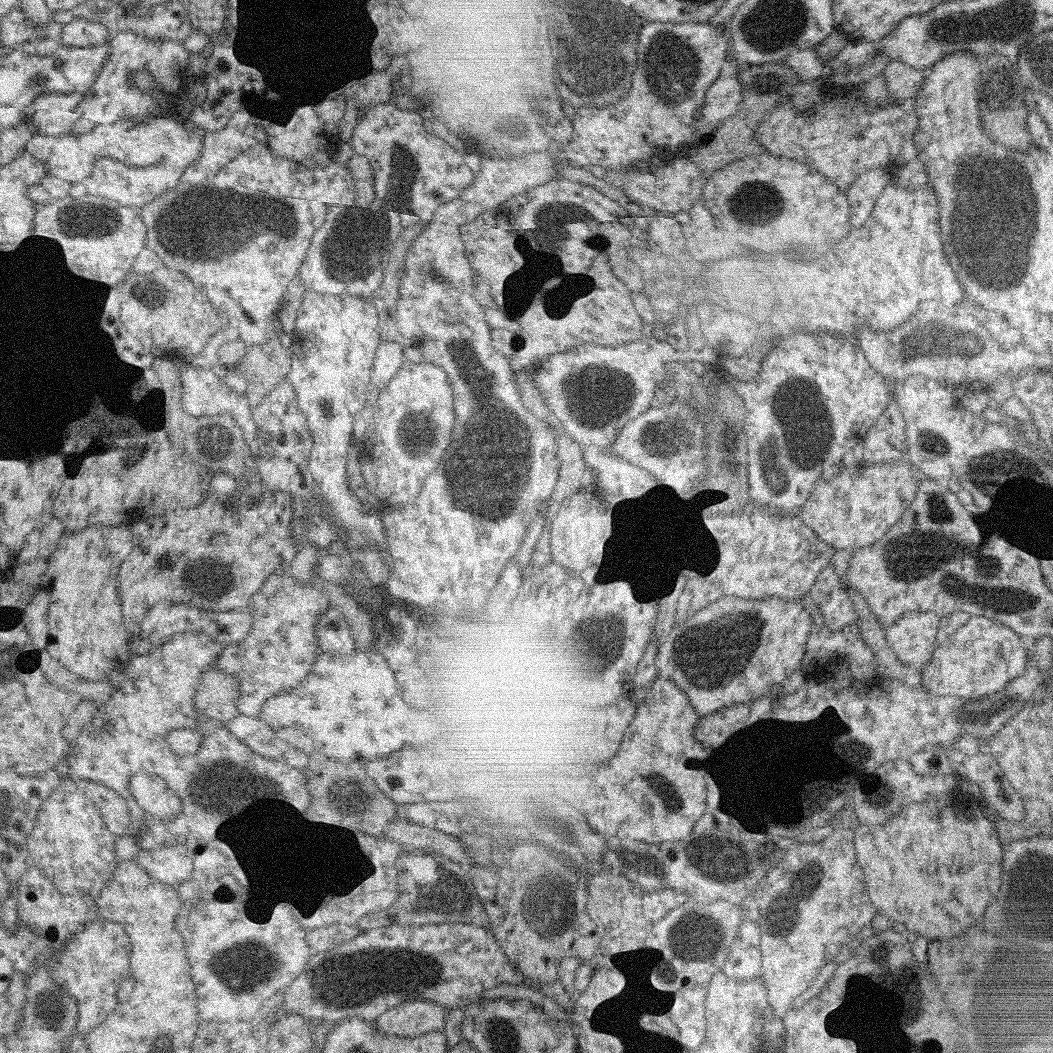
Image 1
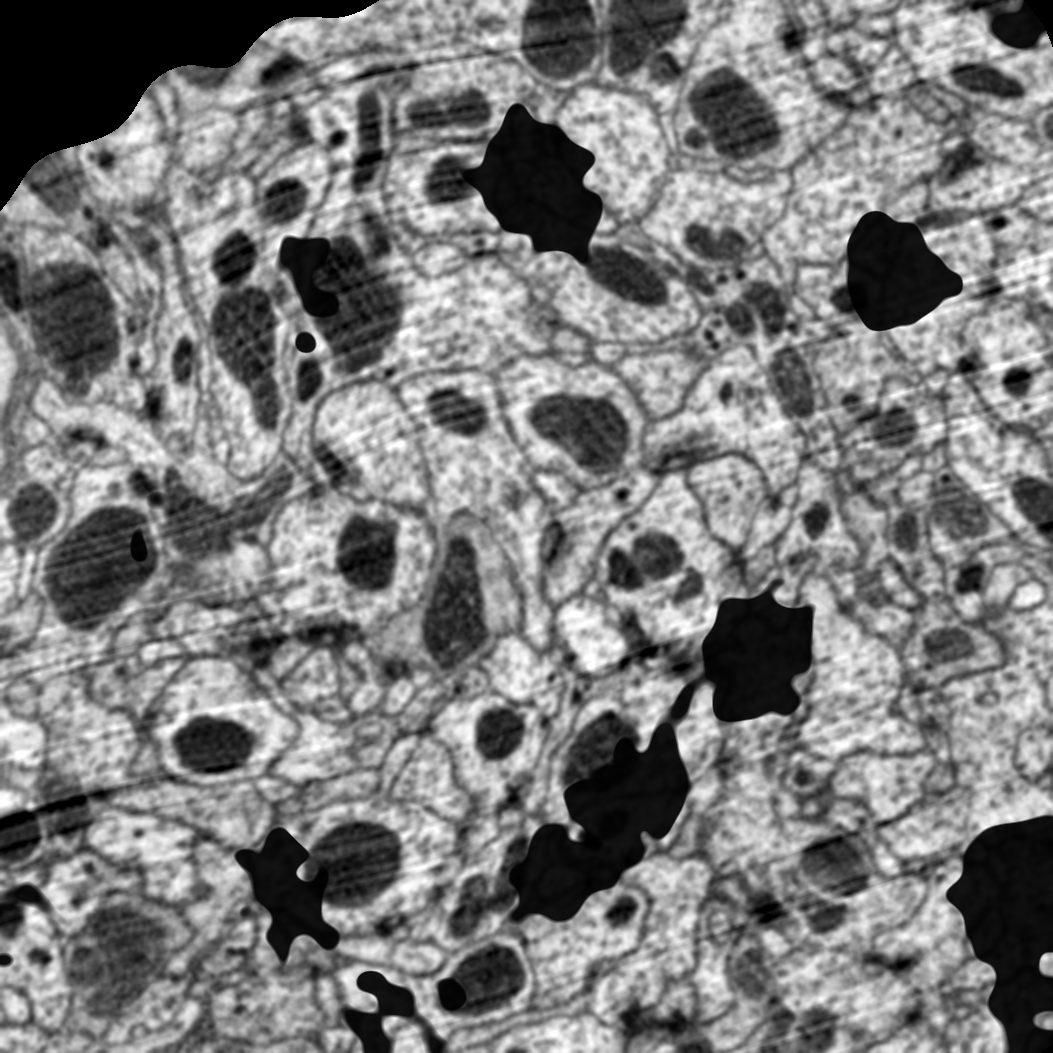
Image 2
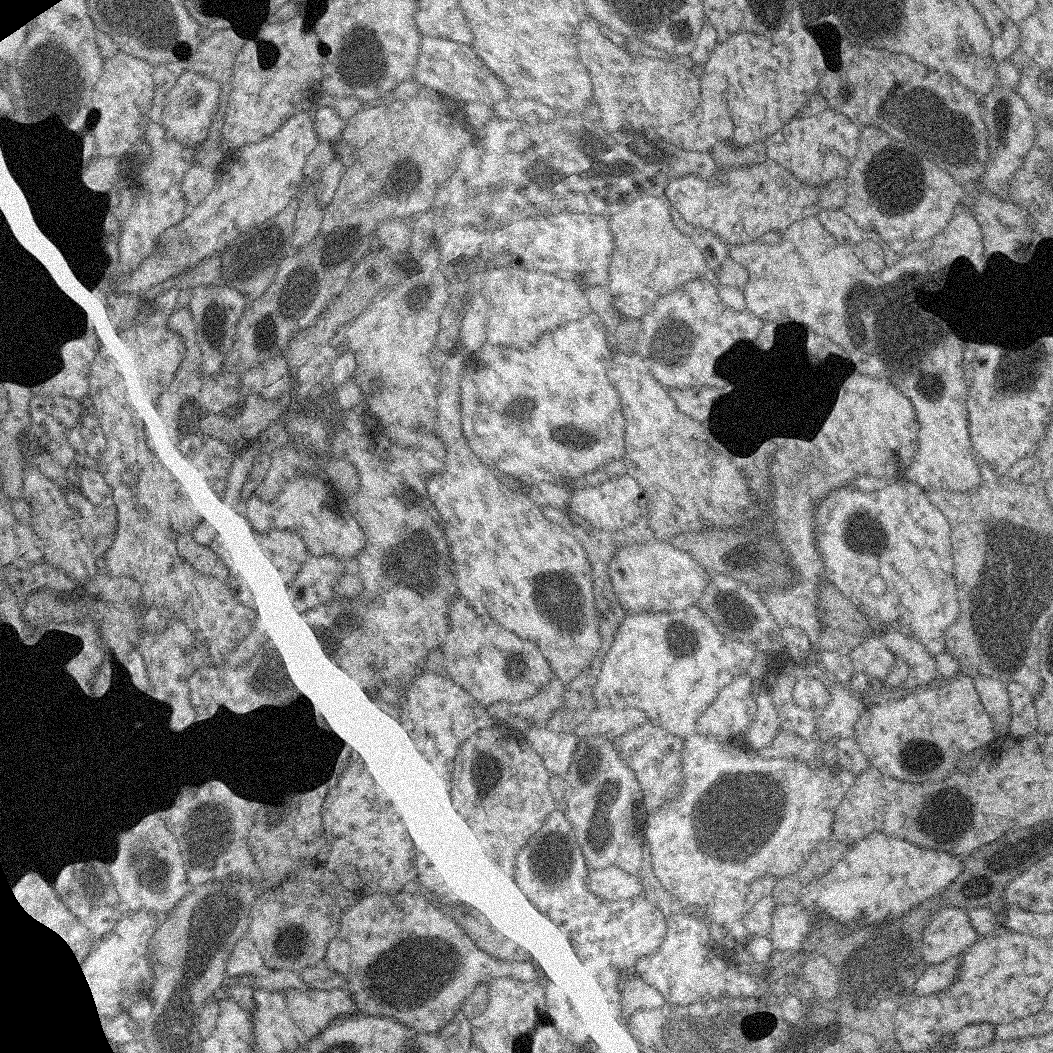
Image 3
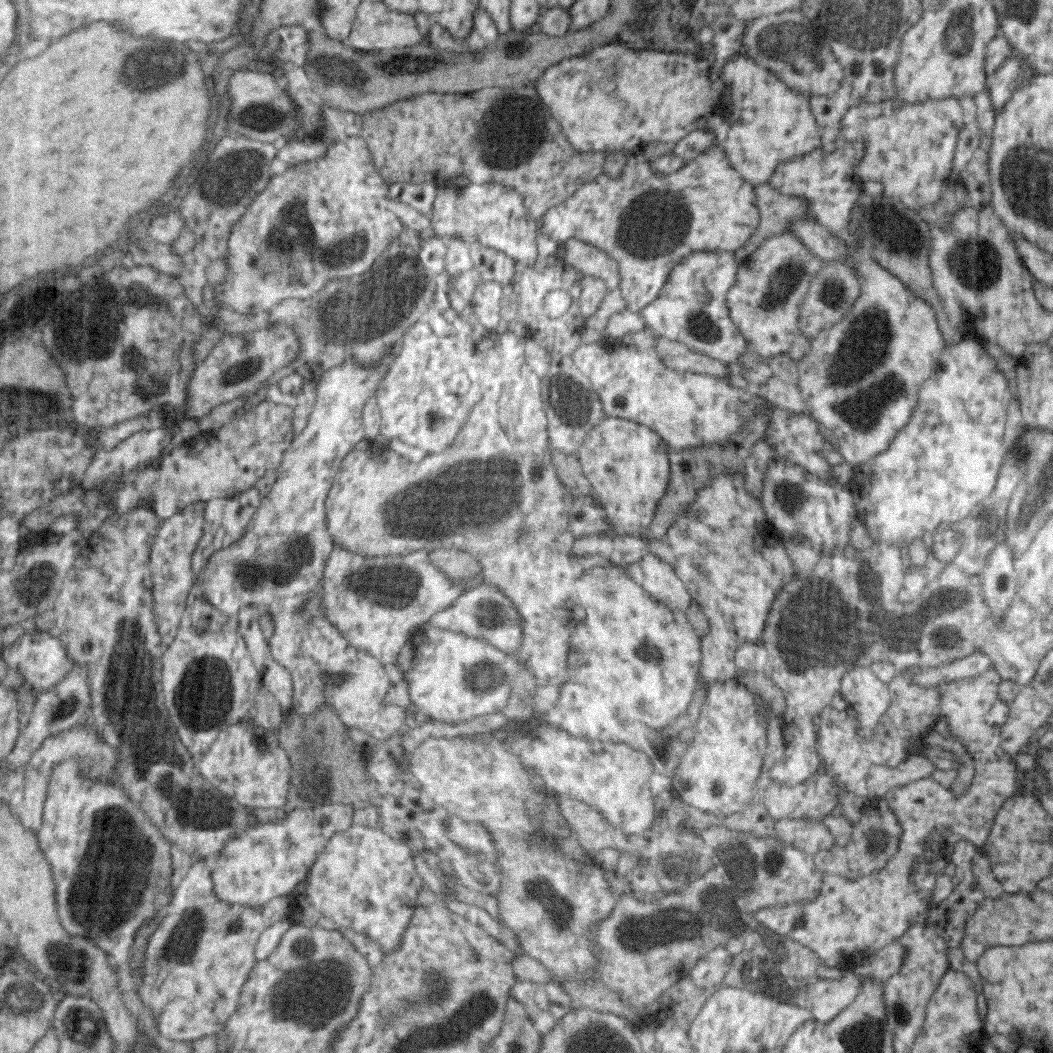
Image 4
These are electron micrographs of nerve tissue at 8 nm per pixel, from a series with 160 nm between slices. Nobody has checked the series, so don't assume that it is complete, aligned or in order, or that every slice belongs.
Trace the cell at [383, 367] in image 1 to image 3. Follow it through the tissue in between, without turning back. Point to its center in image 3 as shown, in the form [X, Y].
[555, 750]

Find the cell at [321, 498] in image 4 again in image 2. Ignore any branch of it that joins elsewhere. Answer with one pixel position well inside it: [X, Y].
[362, 309]

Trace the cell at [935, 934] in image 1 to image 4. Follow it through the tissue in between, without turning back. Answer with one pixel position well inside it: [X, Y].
[267, 862]

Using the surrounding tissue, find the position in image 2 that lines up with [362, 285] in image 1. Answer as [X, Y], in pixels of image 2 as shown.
[516, 949]

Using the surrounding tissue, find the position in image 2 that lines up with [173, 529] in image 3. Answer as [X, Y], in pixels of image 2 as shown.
[982, 768]

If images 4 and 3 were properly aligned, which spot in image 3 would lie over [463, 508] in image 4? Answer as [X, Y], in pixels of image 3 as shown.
[785, 481]

